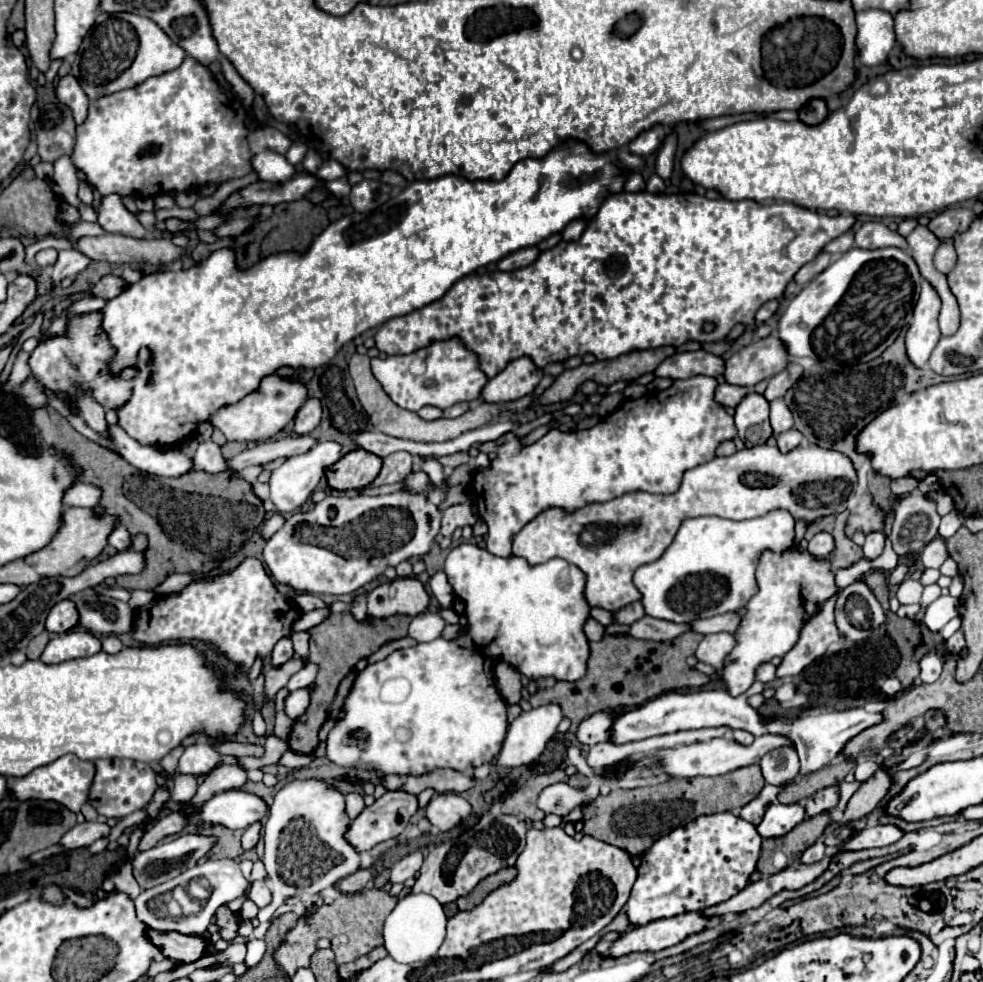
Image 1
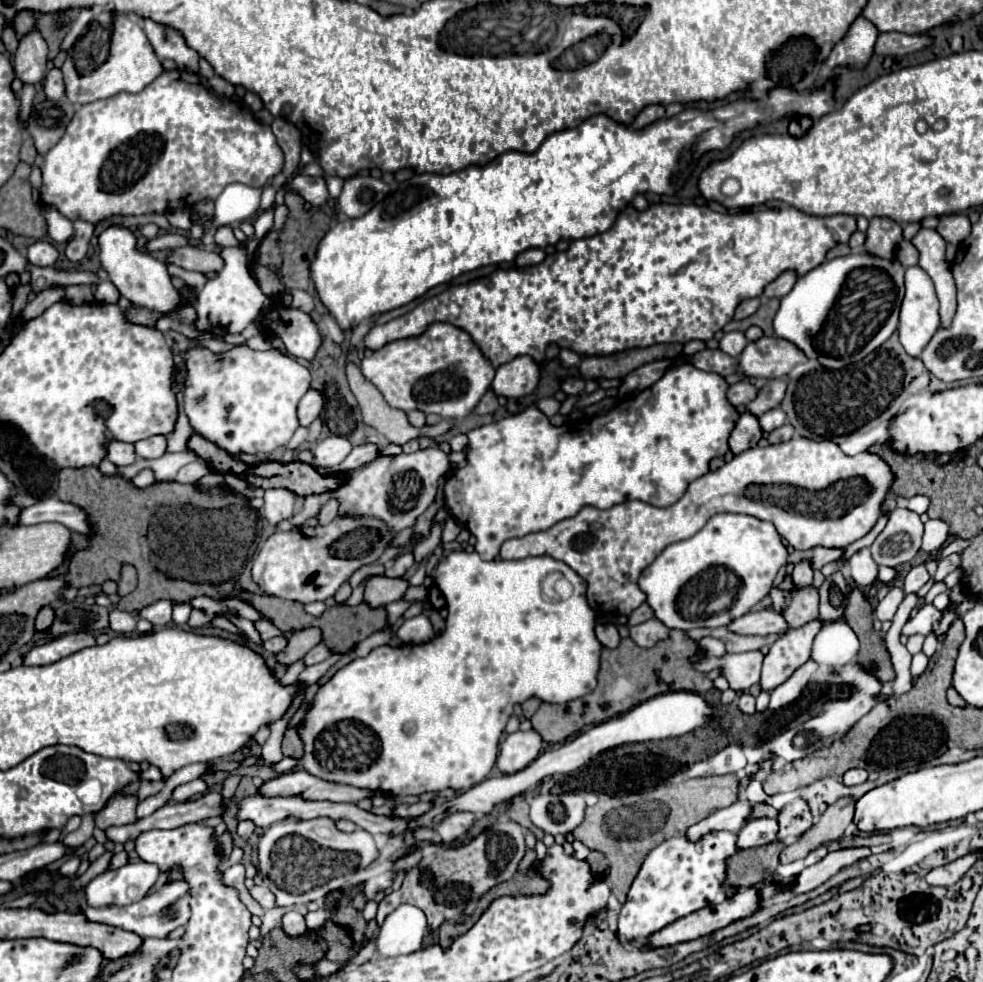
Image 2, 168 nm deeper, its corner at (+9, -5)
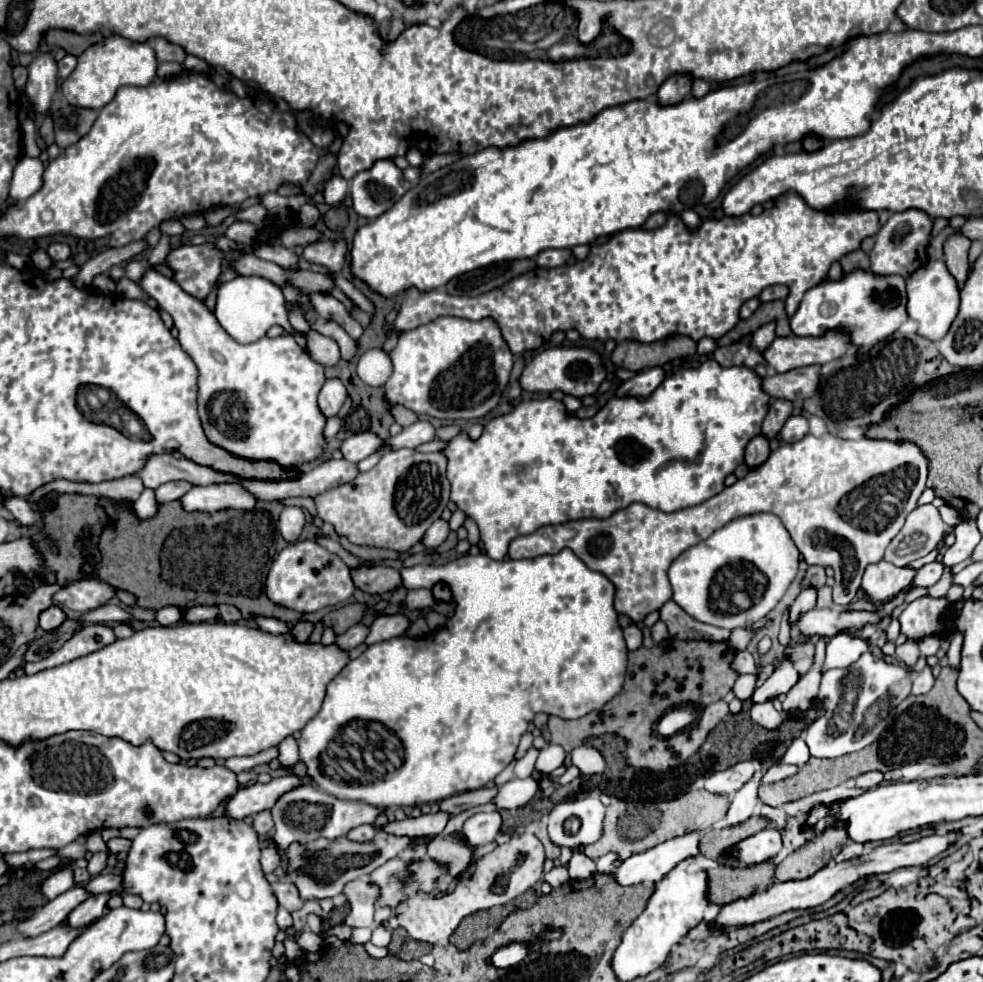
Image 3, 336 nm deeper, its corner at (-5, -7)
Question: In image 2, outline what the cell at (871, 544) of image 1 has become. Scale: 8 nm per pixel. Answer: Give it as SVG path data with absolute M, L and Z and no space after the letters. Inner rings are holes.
M861 548L859 552L855 552L849 560L849 568L851 568L851 578L859 588L877 582L877 564L873 562L869 548Z

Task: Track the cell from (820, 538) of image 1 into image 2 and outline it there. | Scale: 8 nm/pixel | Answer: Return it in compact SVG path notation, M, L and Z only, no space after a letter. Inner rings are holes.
M799 562L795 568L793 568L793 588L803 588L803 586L809 586L811 580L813 580L813 568L809 566L809 562Z

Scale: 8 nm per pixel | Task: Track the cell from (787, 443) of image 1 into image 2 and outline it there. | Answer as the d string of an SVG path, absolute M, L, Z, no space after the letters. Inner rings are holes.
M783 424L783 426L779 426L779 428L775 428L773 432L769 432L769 442L771 444L779 444L779 442L787 442L787 440L791 440L791 436L793 436L793 426L791 424Z

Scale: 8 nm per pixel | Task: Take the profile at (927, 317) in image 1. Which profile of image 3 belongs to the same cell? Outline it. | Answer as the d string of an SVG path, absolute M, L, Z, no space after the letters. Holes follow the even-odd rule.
M943 260L927 262L923 268L907 276L907 298L909 298L907 300L909 318L917 320L919 324L917 334L931 342L939 342L947 334L947 328L953 324L959 310L959 290L953 276L947 272Z

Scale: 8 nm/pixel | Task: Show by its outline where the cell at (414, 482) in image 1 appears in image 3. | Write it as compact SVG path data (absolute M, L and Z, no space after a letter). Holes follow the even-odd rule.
M391 450L383 454L383 458L377 462L375 468L369 472L361 472L353 482L343 484L339 488L321 492L319 496L313 496L317 506L317 518L323 522L331 522L337 530L337 534L343 534L353 544L367 544L377 548L391 548L397 552L407 552L413 544L417 544L425 530L439 520L441 512L445 510L451 494L451 484L447 480L447 456L443 452L419 452L419 450Z

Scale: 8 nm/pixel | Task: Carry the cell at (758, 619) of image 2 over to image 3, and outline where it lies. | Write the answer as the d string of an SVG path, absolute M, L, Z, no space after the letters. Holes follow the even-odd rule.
M905 590L899 592L891 602L885 602L879 612L839 612L829 608L813 608L799 616L795 624L791 624L791 632L801 636L819 634L823 638L831 638L841 630L857 630L867 624L879 622L883 616L891 614L905 598Z

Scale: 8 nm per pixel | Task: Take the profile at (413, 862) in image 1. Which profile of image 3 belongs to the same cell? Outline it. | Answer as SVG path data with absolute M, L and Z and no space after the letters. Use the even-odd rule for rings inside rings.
M353 880L345 886L345 896L351 904L351 918L355 926L371 926L379 902L379 888L375 888L369 880Z

